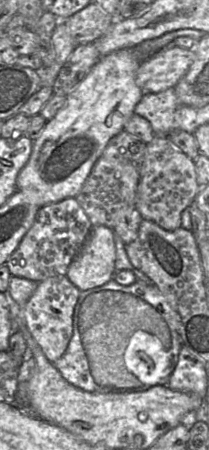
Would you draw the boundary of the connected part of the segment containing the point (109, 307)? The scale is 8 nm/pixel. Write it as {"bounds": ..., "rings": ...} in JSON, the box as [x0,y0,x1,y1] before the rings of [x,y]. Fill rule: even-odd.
{"bounds":[53,273,183,393],"rings":[[[114,273],[114,278],[111,279],[109,282],[107,282],[106,284],[96,287],[96,288],[92,288],[89,290],[84,290],[80,292],[78,301],[76,303],[75,309],[74,309],[74,314],[73,314],[73,334],[72,337],[68,343],[68,346],[66,348],[66,351],[64,352],[64,354],[53,363],[54,367],[60,372],[60,374],[62,375],[62,377],[69,382],[70,384],[72,384],[73,386],[82,389],[84,391],[87,392],[91,392],[91,393],[112,393],[112,392],[120,392],[120,393],[130,393],[130,392],[137,392],[137,391],[143,391],[146,390],[152,386],[156,386],[156,385],[167,385],[169,377],[171,375],[171,373],[173,372],[177,362],[178,362],[178,357],[179,357],[179,352],[181,347],[183,346],[180,335],[179,335],[179,331],[178,331],[178,325],[177,325],[177,313],[172,309],[171,305],[169,304],[169,302],[167,301],[167,299],[165,298],[165,296],[161,293],[161,291],[158,289],[157,286],[155,285],[149,285],[149,284],[145,284],[142,281],[137,280],[134,284],[132,285],[128,285],[128,286],[123,286],[120,285],[116,282],[115,280],[115,273]]]}

